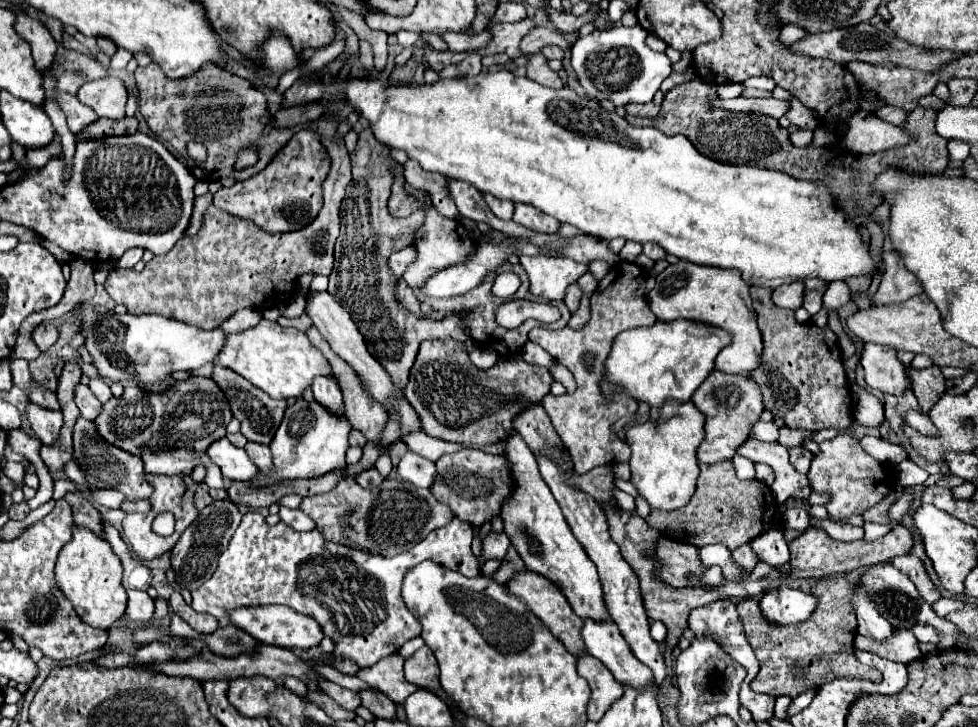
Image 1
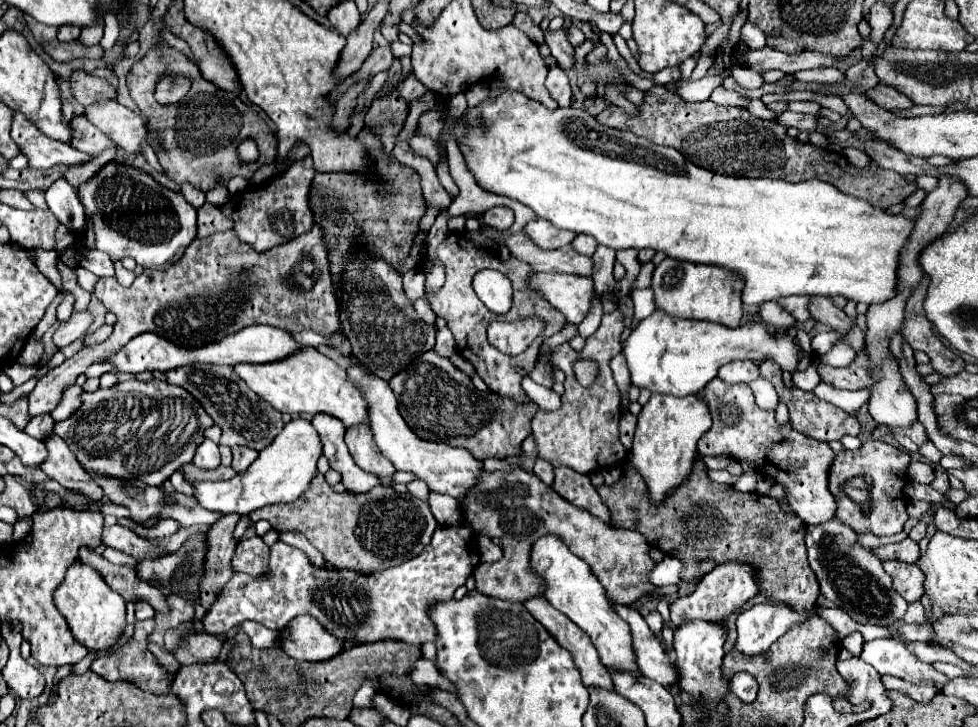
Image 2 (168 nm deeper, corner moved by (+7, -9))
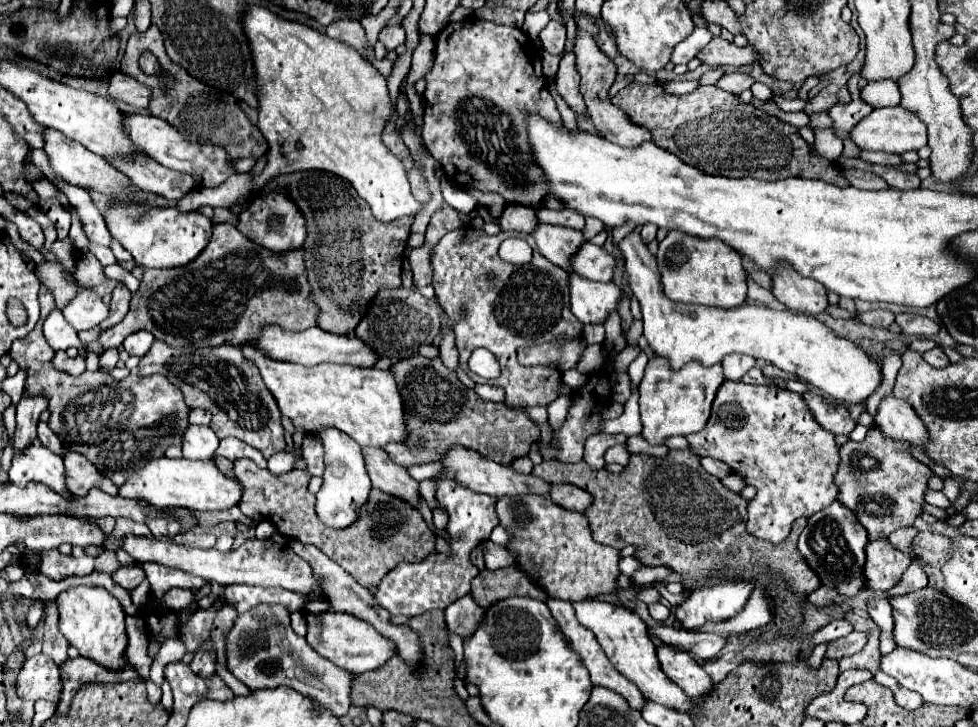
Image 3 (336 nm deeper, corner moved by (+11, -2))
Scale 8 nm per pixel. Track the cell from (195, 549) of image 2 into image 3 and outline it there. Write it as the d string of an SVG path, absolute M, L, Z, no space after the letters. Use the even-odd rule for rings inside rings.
M129 566L129 568L119 568L117 572L113 572L111 578L113 578L113 582L119 584L121 588L133 590L133 588L137 588L137 586L143 582L145 572L143 572L141 566Z

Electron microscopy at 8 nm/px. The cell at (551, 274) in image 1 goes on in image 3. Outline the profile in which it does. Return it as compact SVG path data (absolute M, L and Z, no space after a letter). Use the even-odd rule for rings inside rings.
M569 274L571 312L583 324L605 324L607 316L617 310L623 290L613 282L591 282L579 274Z

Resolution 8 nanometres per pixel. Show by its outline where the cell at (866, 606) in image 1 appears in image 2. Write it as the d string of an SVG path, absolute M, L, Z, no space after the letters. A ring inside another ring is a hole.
M873 639L865 641L861 659L869 665L873 665L881 675L895 675L903 677L905 681L919 683L923 679L931 679L937 683L937 689L943 689L943 683L947 683L947 677L935 671L929 663L921 663L915 659L913 653L909 653L899 641L893 639Z

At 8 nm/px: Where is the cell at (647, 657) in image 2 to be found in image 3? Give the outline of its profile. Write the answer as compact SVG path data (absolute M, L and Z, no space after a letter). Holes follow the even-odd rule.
M657 642L657 656L663 672L673 682L677 682L679 688L683 688L691 698L703 698L713 692L715 682L691 654Z

